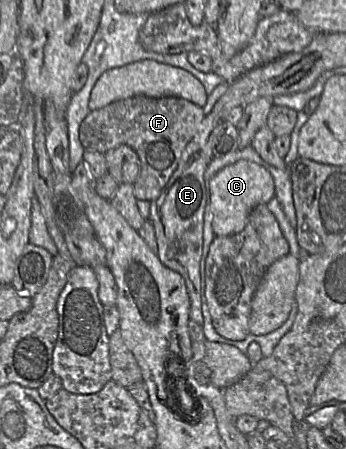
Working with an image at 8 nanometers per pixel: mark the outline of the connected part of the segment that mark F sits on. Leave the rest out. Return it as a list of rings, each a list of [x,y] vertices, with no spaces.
[[[134,96],[91,111],[81,122],[79,140],[85,150],[100,153],[120,145],[131,147],[140,160],[140,173],[133,183],[137,200],[152,201],[176,171],[187,144],[197,134],[205,118],[203,107],[177,97]]]

